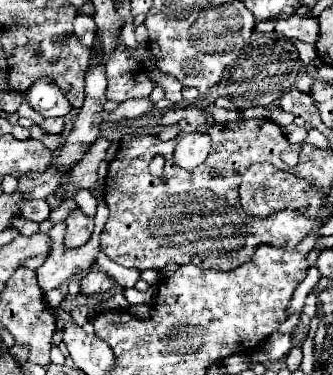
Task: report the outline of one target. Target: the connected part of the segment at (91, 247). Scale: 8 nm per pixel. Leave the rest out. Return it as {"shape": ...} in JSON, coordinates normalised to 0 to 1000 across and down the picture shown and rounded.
{"shape":[[[312,536],[294,541],[294,621],[285,616],[261,648],[228,664],[201,664],[189,651],[195,592],[168,597],[147,619],[153,664],[135,701],[111,717],[117,760],[141,781],[171,771],[195,744],[273,717],[291,701],[303,619],[324,584],[327,557]]]}

